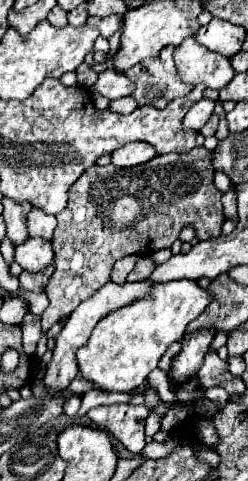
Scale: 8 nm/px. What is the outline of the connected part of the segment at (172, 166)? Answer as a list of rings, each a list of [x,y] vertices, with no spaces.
[[[192,148],[186,154],[162,154],[150,160],[150,178],[146,178],[146,170],[138,168],[116,168],[108,166],[92,166],[88,168],[72,186],[70,186],[68,206],[56,214],[58,226],[54,230],[52,246],[56,252],[56,270],[46,286],[46,296],[50,298],[50,308],[42,314],[42,333],[37,344],[36,356],[41,358],[47,348],[46,331],[62,318],[66,318],[72,310],[78,308],[84,300],[94,296],[100,286],[110,280],[110,270],[118,258],[128,254],[152,254],[160,248],[170,248],[178,238],[184,226],[194,226],[196,236],[200,240],[216,238],[220,234],[224,214],[220,204],[220,190],[214,184],[214,168],[206,148]]]

